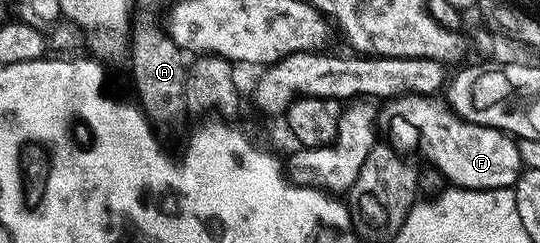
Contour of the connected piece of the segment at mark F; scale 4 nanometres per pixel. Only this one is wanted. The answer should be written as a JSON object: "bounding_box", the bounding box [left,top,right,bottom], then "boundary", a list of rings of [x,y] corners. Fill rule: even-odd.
{"bounding_box":[389,96,523,190],"boundary":[[[410,96],[396,103],[397,115],[389,122],[389,130],[401,142],[409,146],[421,145],[421,150],[439,168],[454,187],[467,190],[504,190],[516,187],[523,173],[518,139],[503,130],[480,126],[461,118],[444,101],[437,96]]]}

